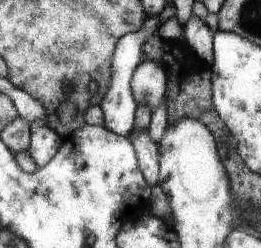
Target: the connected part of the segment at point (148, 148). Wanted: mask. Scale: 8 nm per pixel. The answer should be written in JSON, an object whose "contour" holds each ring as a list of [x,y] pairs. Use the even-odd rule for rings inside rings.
{"contour":[[[133,129],[129,135],[130,141],[137,152],[137,160],[144,171],[146,181],[154,186],[160,181],[160,149],[152,141],[147,129],[136,131]]]}

